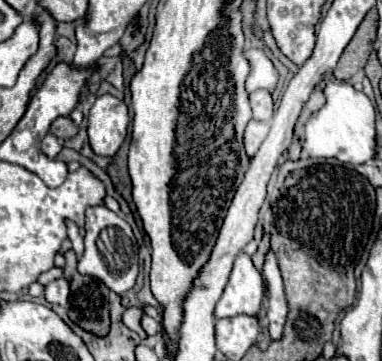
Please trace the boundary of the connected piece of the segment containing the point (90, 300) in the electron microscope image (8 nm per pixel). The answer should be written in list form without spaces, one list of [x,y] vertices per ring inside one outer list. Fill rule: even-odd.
[[[71,251],[65,255],[67,265],[63,269],[63,277],[69,281],[71,297],[69,297],[69,319],[83,327],[91,335],[107,335],[109,331],[109,289],[95,277],[81,275],[77,271],[77,257]]]

